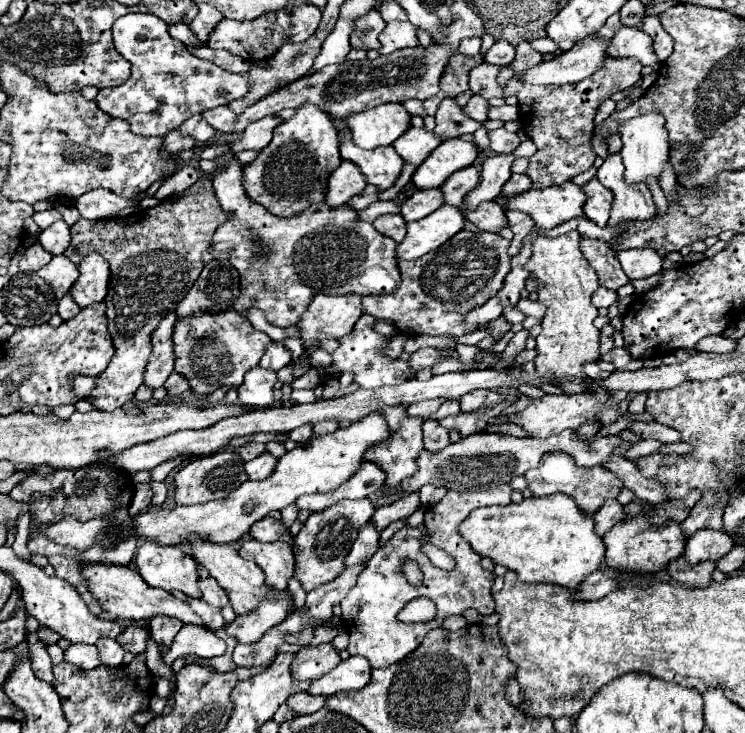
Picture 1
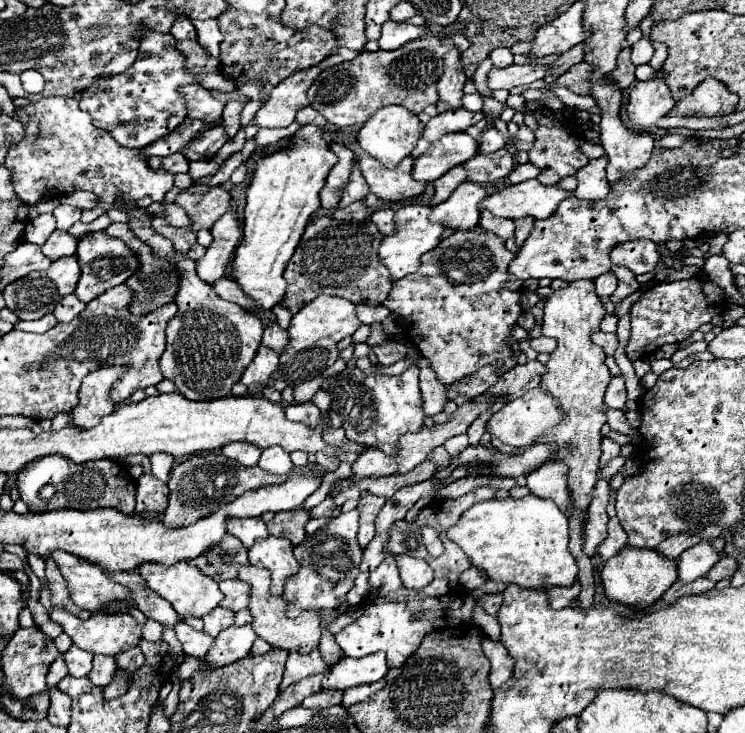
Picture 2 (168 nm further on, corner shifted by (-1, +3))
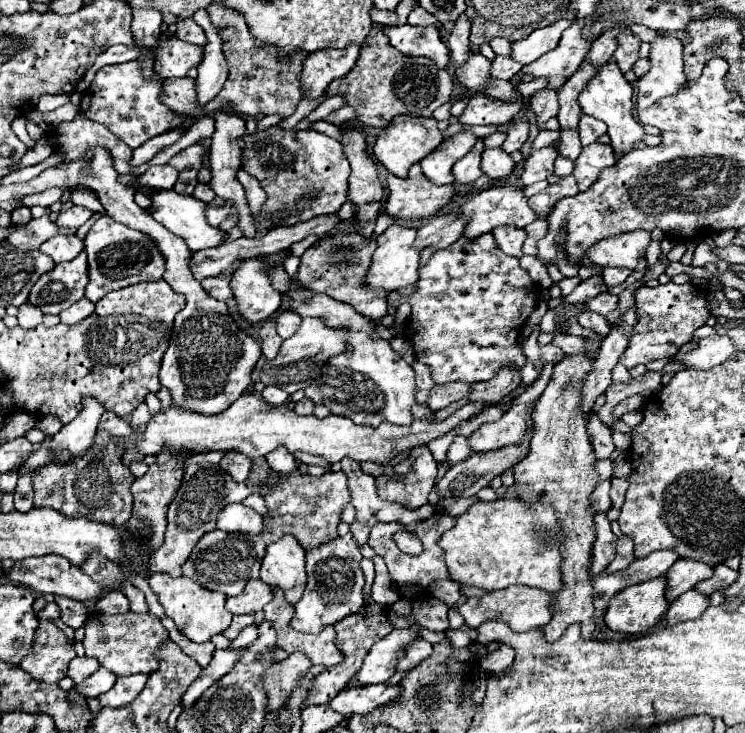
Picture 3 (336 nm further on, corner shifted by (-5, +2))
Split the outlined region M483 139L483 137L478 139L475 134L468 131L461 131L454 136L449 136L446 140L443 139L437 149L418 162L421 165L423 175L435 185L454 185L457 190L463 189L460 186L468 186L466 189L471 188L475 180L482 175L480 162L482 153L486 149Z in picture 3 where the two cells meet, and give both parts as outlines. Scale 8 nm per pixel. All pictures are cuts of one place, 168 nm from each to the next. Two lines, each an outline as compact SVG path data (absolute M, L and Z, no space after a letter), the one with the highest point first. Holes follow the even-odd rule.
M461 131L446 140L443 139L437 149L418 162L423 175L435 185L454 185L453 165L473 149L477 140L477 136L468 131Z
M483 137L479 138L477 143L474 143L473 149L453 165L454 187L457 190L463 189L460 186L468 186L466 189L471 188L475 180L481 177L480 162L482 153L486 149L485 144L483 144L483 139Z

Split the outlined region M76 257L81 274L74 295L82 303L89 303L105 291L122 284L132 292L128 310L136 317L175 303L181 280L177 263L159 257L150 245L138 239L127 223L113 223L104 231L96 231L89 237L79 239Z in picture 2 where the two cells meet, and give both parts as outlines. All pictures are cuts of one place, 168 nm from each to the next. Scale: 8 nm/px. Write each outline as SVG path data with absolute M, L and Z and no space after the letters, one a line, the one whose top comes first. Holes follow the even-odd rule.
M113 223L104 232L111 238L116 238L123 242L126 247L131 249L134 258L137 260L138 266L135 273L124 281L124 284L132 292L132 302L128 306L129 312L136 317L142 317L145 314L149 314L149 312L157 311L157 309L168 305L168 303L175 303L181 280L181 273L177 263L168 261L164 257L159 257L156 252L153 252L153 248L150 245L138 239L137 234L133 233L127 223Z
M103 230L93 232L91 236L84 239L79 239L76 257L81 274L74 295L82 303L89 303L105 291L124 284L124 281L135 273L138 266L131 249L126 247L120 240L111 238Z

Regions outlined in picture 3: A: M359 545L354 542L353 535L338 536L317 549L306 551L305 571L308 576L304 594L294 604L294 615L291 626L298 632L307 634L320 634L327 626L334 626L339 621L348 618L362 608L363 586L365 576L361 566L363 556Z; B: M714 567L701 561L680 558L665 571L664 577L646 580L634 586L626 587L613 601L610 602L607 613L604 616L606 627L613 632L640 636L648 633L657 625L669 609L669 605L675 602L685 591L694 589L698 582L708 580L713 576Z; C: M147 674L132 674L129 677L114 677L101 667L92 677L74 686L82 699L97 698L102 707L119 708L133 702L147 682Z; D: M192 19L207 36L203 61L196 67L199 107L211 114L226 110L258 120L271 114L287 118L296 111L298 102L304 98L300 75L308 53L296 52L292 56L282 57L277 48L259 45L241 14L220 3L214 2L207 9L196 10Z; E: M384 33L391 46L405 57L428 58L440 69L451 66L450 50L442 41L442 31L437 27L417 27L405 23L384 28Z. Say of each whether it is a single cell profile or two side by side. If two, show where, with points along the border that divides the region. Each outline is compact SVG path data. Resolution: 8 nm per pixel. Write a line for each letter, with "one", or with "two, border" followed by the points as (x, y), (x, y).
A: one
B: two, border (664, 576), (666, 581), (664, 598), (669, 604)
C: two, border (117, 677), (107, 691), (96, 697)
D: two, border (206, 9), (208, 19), (220, 36), (227, 76), (216, 95), (202, 107)
E: one

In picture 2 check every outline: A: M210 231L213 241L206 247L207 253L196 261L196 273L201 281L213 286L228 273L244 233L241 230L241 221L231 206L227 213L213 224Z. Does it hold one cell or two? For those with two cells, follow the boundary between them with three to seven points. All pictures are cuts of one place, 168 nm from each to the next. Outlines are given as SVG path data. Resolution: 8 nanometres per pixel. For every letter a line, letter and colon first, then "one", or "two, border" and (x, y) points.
A: one

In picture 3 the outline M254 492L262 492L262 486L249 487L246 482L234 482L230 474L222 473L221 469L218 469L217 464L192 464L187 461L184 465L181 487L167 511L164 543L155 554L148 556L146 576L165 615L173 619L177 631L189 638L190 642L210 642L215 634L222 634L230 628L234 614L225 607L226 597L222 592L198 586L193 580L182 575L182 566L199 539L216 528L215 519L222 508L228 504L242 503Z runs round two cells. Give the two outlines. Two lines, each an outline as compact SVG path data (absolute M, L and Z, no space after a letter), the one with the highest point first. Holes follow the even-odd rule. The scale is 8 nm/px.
M189 461L184 465L184 476L181 487L177 490L176 498L169 505L167 511L167 526L164 543L148 556L146 560L148 577L155 574L169 574L172 577L182 575L188 555L199 539L216 528L215 519L224 506L233 503L242 503L250 494L262 492L262 486L249 487L246 482L234 482L230 474L222 473L217 464L192 464Z
M155 574L148 577L148 582L151 590L157 594L165 615L173 619L177 631L189 638L190 642L210 642L215 634L222 634L230 628L234 614L225 607L226 597L222 592L206 590L184 575L172 577L169 574Z

